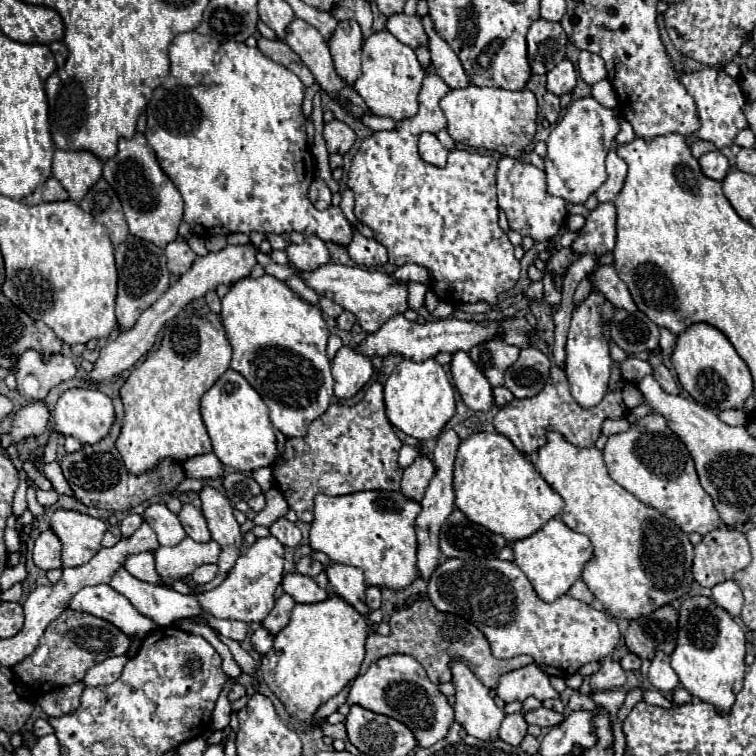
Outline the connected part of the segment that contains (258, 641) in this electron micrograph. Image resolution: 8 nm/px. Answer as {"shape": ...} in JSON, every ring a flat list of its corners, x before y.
{"shape":[[263,626,255,628,255,632,253,632,253,636,251,636,251,644,255,646,255,650,257,650,259,654,269,652,269,648,273,648,273,640,275,640,275,636,273,636,267,628,263,628]]}

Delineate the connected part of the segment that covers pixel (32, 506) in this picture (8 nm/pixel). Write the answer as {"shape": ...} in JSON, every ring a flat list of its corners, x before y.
{"shape":[[28,486,26,500,28,510,30,510,36,518,40,519,45,513,45,509,37,502,35,486]]}

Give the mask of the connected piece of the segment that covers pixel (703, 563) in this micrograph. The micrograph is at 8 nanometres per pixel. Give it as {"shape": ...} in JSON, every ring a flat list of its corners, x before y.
{"shape":[[739,528,713,530,695,544,693,578,705,588,731,580,735,572,749,566,751,552]]}

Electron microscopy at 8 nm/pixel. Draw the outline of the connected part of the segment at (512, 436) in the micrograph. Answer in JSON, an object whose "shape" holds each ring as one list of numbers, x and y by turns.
{"shape":[[557,364,551,366,551,374,549,380,545,384,545,388,531,398,523,398,523,400,511,400,507,406,503,406,493,424,497,428,497,432,501,432,503,436,507,436,521,452,531,454,535,452,539,446,545,444,545,434,549,430,557,430,565,436,565,440,569,440,575,446,593,446,597,442,597,438,601,436,601,426,605,420,619,420,625,418,627,414,627,406,623,402,623,396,619,390,611,390,603,396,603,400,593,406,593,408,581,408,569,390,569,382,567,376,563,372,563,368,559,368]]}

